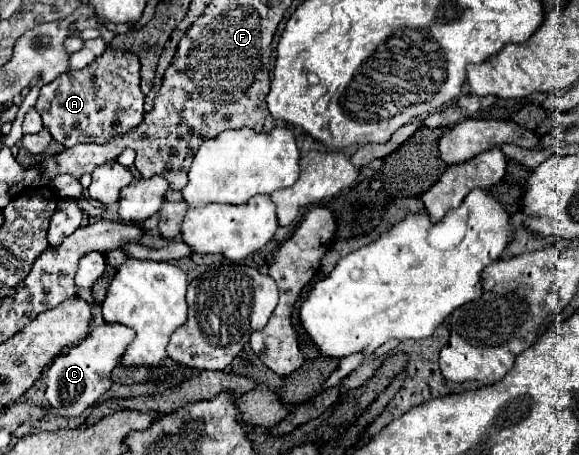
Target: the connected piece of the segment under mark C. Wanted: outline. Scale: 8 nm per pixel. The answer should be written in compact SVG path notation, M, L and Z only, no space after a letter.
M98 325L94 331L82 339L78 345L74 345L68 353L58 355L54 363L46 371L46 401L52 409L56 409L56 415L60 417L78 417L88 407L96 405L100 397L110 389L112 379L110 373L118 365L118 359L134 339L134 331L126 325Z

